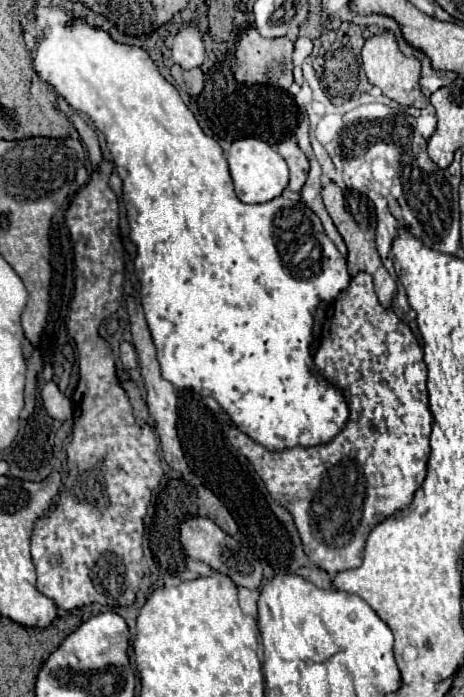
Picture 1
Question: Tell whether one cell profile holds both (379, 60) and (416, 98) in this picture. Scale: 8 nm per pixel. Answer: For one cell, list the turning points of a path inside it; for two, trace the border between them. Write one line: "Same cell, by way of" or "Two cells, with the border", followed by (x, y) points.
Same cell, by way of (398, 90)

